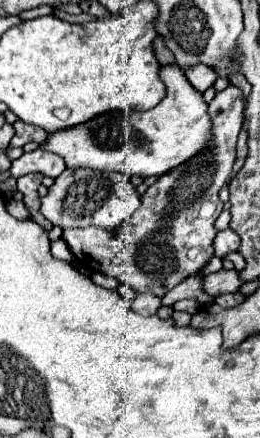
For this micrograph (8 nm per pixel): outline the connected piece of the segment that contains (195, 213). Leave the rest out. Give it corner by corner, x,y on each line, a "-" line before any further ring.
230,85
216,93
208,115
212,117
214,145
150,185
142,195
142,207
138,207
118,231
102,227
64,229
62,239
78,263
88,265
96,273
116,277
136,293
164,297
172,287
196,275
214,257
212,241
218,233
214,221
222,211
218,191
230,179
236,159
236,139
244,121
242,91

